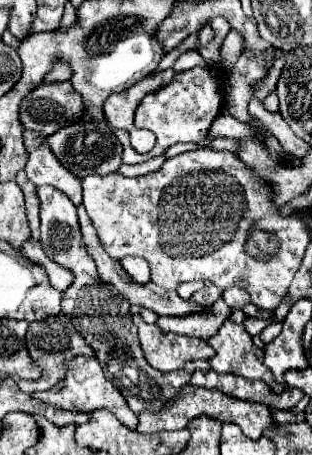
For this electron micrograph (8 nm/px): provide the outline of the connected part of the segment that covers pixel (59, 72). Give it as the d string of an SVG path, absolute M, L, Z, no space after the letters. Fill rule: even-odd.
M55 65L53 71L45 77L45 81L47 83L51 83L51 81L65 81L65 79L69 79L69 75L71 75L69 65Z

